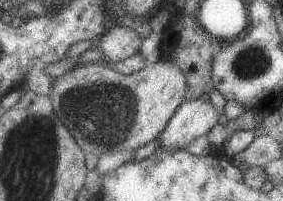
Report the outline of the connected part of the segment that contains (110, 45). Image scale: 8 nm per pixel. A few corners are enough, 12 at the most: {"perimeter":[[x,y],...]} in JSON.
{"perimeter":[[112,24],[100,45],[115,65],[141,51],[143,37]]}

